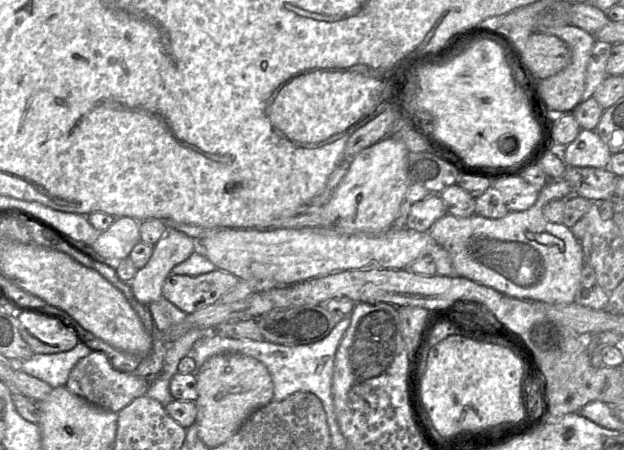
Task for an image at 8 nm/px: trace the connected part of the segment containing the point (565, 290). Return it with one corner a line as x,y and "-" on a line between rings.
564,178
548,180
540,190
535,204
525,211
509,212
500,219
489,219
477,214
467,218
446,214
438,219
428,232
449,252
457,276
465,277
512,298
546,303
572,303
579,288
584,266
580,241
586,232
586,218
583,216
573,227
568,228
562,223
549,222
543,215
543,207
547,203
563,199
570,192
572,187

